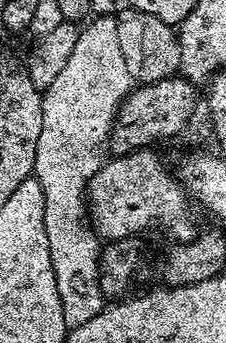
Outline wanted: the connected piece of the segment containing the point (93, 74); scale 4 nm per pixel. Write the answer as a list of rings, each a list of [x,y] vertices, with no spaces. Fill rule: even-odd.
[[[93,17],[79,31],[65,68],[55,77],[47,90],[42,94],[42,132],[38,132],[38,148],[34,156],[34,176],[42,184],[42,192],[46,200],[44,209],[44,227],[46,240],[50,240],[50,260],[54,264],[54,280],[58,284],[58,296],[62,300],[62,316],[66,316],[68,327],[86,324],[86,320],[94,320],[98,312],[106,305],[106,295],[101,286],[100,252],[101,239],[92,228],[87,211],[86,195],[88,180],[102,164],[100,145],[109,141],[112,123],[124,99],[132,93],[134,81],[126,68],[125,57],[122,56],[121,45],[118,44],[118,22],[115,17]]]

